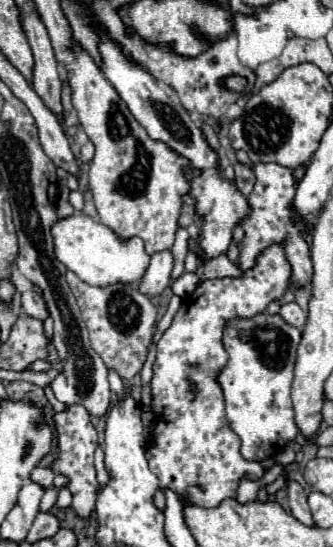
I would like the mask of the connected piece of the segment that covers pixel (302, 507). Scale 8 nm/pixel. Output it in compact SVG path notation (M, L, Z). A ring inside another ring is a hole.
M290 481L290 483L288 483L288 503L290 503L292 515L294 515L302 525L316 527L316 523L312 521L312 513L310 513L310 509L308 509L306 493L304 493L304 489L302 489L296 481Z

